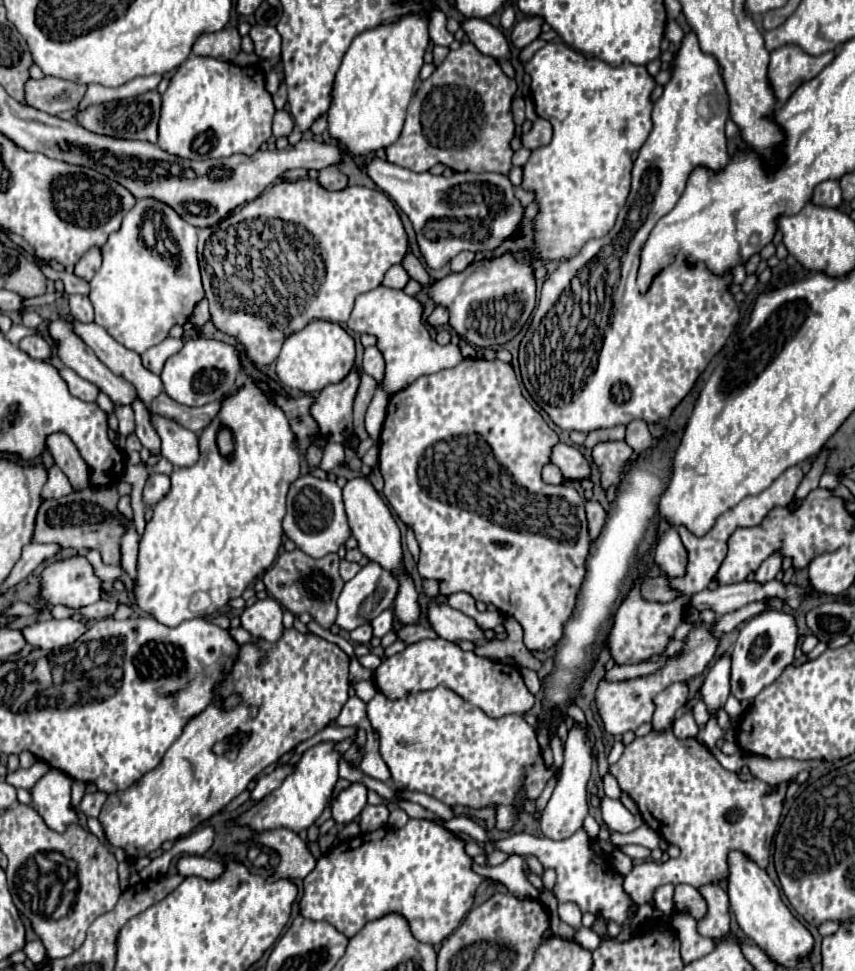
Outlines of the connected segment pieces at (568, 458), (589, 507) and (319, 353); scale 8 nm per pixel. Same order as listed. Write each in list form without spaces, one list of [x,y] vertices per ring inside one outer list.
[[[556,443],[552,447],[550,463],[554,463],[562,471],[566,481],[582,481],[582,479],[586,479],[590,475],[588,461],[580,453],[580,449],[572,447],[572,445]]]
[[[586,501],[586,515],[588,515],[588,535],[590,535],[590,541],[594,541],[602,529],[602,525],[604,525],[606,513],[600,507],[600,503]]]
[[[312,321],[302,331],[292,333],[278,355],[276,373],[286,387],[304,391],[304,393],[318,393],[330,383],[342,381],[346,373],[350,373],[356,361],[354,339],[338,325],[330,321]]]

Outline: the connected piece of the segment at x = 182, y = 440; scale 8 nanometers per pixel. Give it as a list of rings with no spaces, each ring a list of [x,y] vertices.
[[[152,415],[152,421],[162,441],[162,457],[166,457],[174,467],[190,467],[198,461],[200,451],[196,433],[158,415]]]

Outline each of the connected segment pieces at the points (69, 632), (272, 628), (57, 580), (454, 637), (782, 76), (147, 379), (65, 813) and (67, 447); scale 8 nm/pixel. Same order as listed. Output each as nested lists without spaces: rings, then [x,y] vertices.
[[[50,619],[50,621],[40,621],[32,627],[26,627],[22,633],[32,647],[58,649],[58,647],[74,643],[84,631],[86,631],[86,625],[80,621]]]
[[[272,597],[256,601],[252,607],[246,607],[240,619],[242,619],[242,627],[252,637],[264,639],[268,643],[276,643],[284,633],[282,607]]]
[[[86,557],[56,561],[42,573],[42,599],[48,605],[82,607],[100,597],[100,579]]]
[[[430,601],[428,619],[432,629],[446,641],[482,641],[482,627],[462,611],[452,609],[448,603]]]
[[[784,45],[772,51],[768,65],[768,83],[772,87],[776,103],[784,105],[790,99],[790,93],[794,93],[794,89],[798,89],[802,81],[816,77],[832,59],[832,51],[820,57],[812,57],[798,45]]]
[[[70,315],[66,317],[74,323],[74,331],[84,339],[84,343],[96,353],[96,357],[114,373],[124,377],[128,383],[134,385],[136,395],[144,401],[150,403],[154,397],[158,397],[164,389],[162,379],[154,373],[150,373],[142,361],[140,355],[126,349],[124,345],[118,345],[118,341],[114,341],[106,329],[102,329],[96,323],[86,323],[82,325],[80,321],[74,321]]]
[[[52,769],[30,789],[38,815],[52,831],[58,833],[62,833],[66,825],[78,821],[76,811],[70,809],[70,785],[70,777],[58,769]]]
[[[54,433],[48,437],[48,451],[52,453],[54,463],[68,477],[72,491],[84,491],[86,487],[90,487],[88,467],[82,461],[76,445],[64,433]]]

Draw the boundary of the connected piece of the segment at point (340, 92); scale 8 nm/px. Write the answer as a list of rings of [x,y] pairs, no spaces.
[[[408,15],[394,25],[380,25],[360,33],[346,51],[332,83],[330,137],[346,145],[356,157],[368,157],[378,149],[390,147],[404,127],[406,107],[414,95],[414,83],[424,65],[422,57],[428,43],[428,19],[424,15]]]

